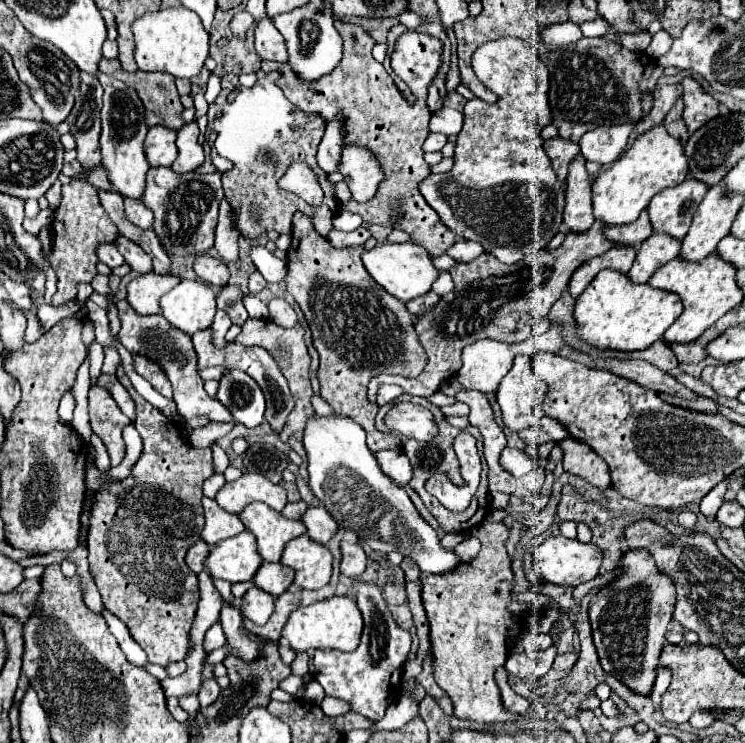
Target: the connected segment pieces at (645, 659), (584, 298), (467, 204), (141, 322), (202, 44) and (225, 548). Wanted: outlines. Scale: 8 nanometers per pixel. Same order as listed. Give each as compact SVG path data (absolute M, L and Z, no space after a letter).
M633 549L621 559L623 573L615 579L613 585L603 587L589 603L589 621L593 629L593 643L599 655L599 663L607 675L617 677L625 687L637 695L651 697L651 689L657 677L659 655L665 643L667 625L673 619L675 609L675 585L669 577L661 575L655 567L655 561L647 549Z
M609 269L595 275L591 285L577 297L573 317L577 321L577 337L585 341L591 347L597 347L601 351L613 349L613 351L643 351L655 341L659 341L669 329L669 325L681 315L681 301L673 297L673 293L665 293L659 289L653 289L649 285L633 285L625 273L613 273Z
M505 37L481 45L473 53L471 67L479 81L491 89L499 101L489 105L481 99L471 99L463 109L463 129L459 131L454 151L455 165L445 175L429 175L421 181L419 191L425 201L439 213L443 225L447 225L457 237L471 239L483 245L483 249L495 255L501 263L513 265L527 255L533 255L547 247L555 233L563 229L563 205L565 189L559 183L551 161L543 149L541 129L553 121L549 107L549 71L541 61L537 47L525 45L521 39Z
M125 299L117 303L117 309L119 309L119 321L121 321L121 329L117 335L119 341L131 353L143 353L143 355L153 357L157 363L161 363L161 367L165 369L165 373L173 385L173 399L177 403L177 411L181 417L185 417L185 419L207 417L211 423L231 421L231 413L217 399L209 397L203 389L203 379L199 377L197 367L195 367L197 357L195 357L189 335L181 333L179 329L173 329L173 325L169 325L169 321L165 321L165 317L159 317L159 315L141 317L141 315L133 313L133 307Z
M171 7L139 17L133 25L135 41L135 63L141 71L163 71L173 77L195 77L203 69L203 61L209 55L209 35L205 33L197 13L185 7Z
M243 531L211 547L209 557L205 559L205 571L215 579L241 583L251 581L261 563L263 561L257 557L257 543L253 541L253 535Z

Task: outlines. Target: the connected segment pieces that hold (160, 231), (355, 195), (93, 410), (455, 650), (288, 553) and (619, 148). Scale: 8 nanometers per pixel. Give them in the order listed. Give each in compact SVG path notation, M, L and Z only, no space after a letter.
M214 141L210 144L211 158L217 169L213 175L199 175L199 173L175 173L169 167L161 167L161 169L149 169L147 171L147 187L145 187L145 195L143 195L143 205L149 207L155 215L155 223L153 223L153 231L159 237L163 249L171 255L181 255L181 257L189 257L189 255L199 255L193 251L195 239L193 239L193 215L207 215L209 225L215 227L217 223L217 209L219 209L219 201L223 199L223 187L221 187L221 178L225 171L233 168L233 163L221 157L214 146Z
M345 147L339 161L339 173L343 175L343 181L349 185L351 199L355 201L369 201L379 183L381 183L381 167L377 165L377 159L373 153L367 153L365 149L357 147Z
M103 387L89 389L89 417L93 433L99 435L107 447L111 465L119 465L119 461L125 457L125 447L121 445L119 437L123 427L131 425L131 421L121 413L111 393Z
M483 521L471 529L471 536L477 537L482 543L479 555L469 561L457 565L453 571L443 575L421 575L423 583L423 605L429 617L431 627L431 649L433 649L433 667L435 667L435 681L437 685L449 695L455 707L457 717L473 719L479 723L505 723L519 719L517 713L509 713L501 705L499 689L495 685L495 669L505 665L509 657L509 641L515 635L521 635L521 625L515 615L507 611L507 605L513 601L513 571L511 561L505 547L507 541L507 527L503 522Z
M295 537L285 545L281 563L295 571L293 583L301 589L321 589L331 579L333 557L327 547L309 541L309 537Z
M603 125L585 133L579 141L581 155L601 165L613 163L624 151L631 129L631 125Z

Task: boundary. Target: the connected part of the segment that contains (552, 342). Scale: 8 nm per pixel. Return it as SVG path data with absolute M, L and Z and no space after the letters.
M553 323L547 333L543 333L541 337L535 337L535 347L537 347L537 351L553 351L553 353L557 353L557 349L563 347L561 327Z

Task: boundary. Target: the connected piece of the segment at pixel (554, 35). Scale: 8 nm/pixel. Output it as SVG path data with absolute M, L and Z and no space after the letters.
M565 21L559 25L549 25L545 29L541 29L541 39L547 47L561 47L561 45L571 45L577 43L583 37L581 29L577 23Z

